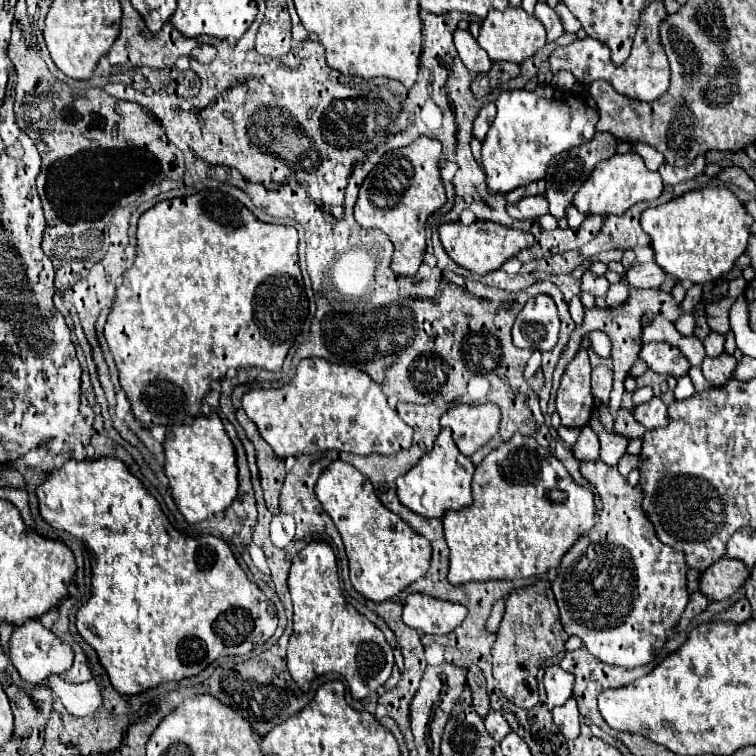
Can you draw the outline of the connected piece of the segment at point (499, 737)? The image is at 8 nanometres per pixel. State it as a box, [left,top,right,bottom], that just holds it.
[484,710,510,742]

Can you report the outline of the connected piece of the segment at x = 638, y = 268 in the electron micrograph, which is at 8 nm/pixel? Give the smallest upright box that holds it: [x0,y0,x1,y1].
[624,262,664,288]

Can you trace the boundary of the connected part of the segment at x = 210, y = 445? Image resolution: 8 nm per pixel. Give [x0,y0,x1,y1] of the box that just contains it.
[164,414,238,524]

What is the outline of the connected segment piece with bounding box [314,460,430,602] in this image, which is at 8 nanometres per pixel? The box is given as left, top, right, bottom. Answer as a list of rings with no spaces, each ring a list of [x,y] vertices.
[[[334,460],[320,474],[314,492],[342,536],[350,564],[350,582],[358,594],[374,602],[384,602],[396,598],[404,588],[428,572],[430,542],[382,506],[372,484],[352,464]]]

